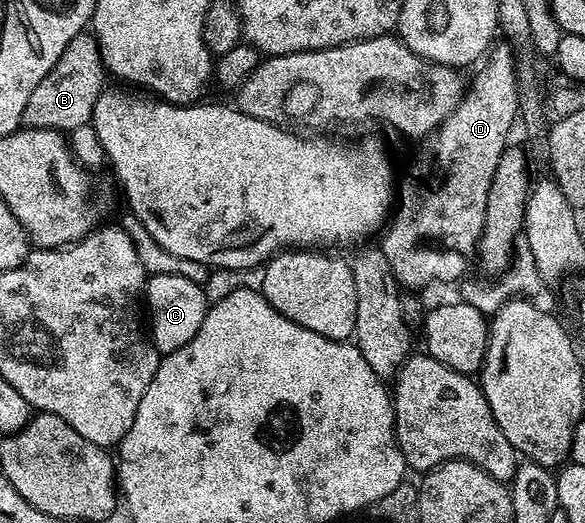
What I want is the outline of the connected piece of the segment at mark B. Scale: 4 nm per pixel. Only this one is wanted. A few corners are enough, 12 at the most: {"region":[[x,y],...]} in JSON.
{"region":[[90,32],[61,59],[25,103],[32,129],[90,126],[105,82]]}

